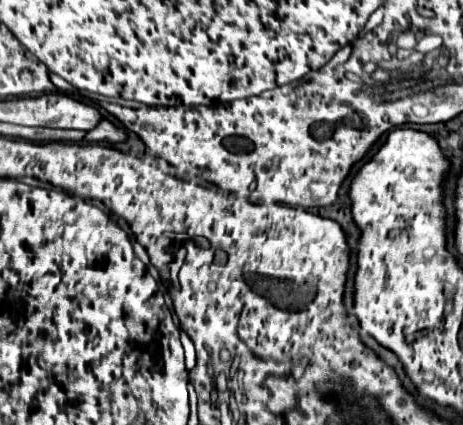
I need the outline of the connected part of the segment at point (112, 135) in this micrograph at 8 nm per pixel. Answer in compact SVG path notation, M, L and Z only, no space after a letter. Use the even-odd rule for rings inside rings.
M103 120L103 122L99 122L97 128L87 132L85 140L87 142L111 142L111 144L117 144L117 142L127 140L127 132L123 128L117 128L113 122Z

